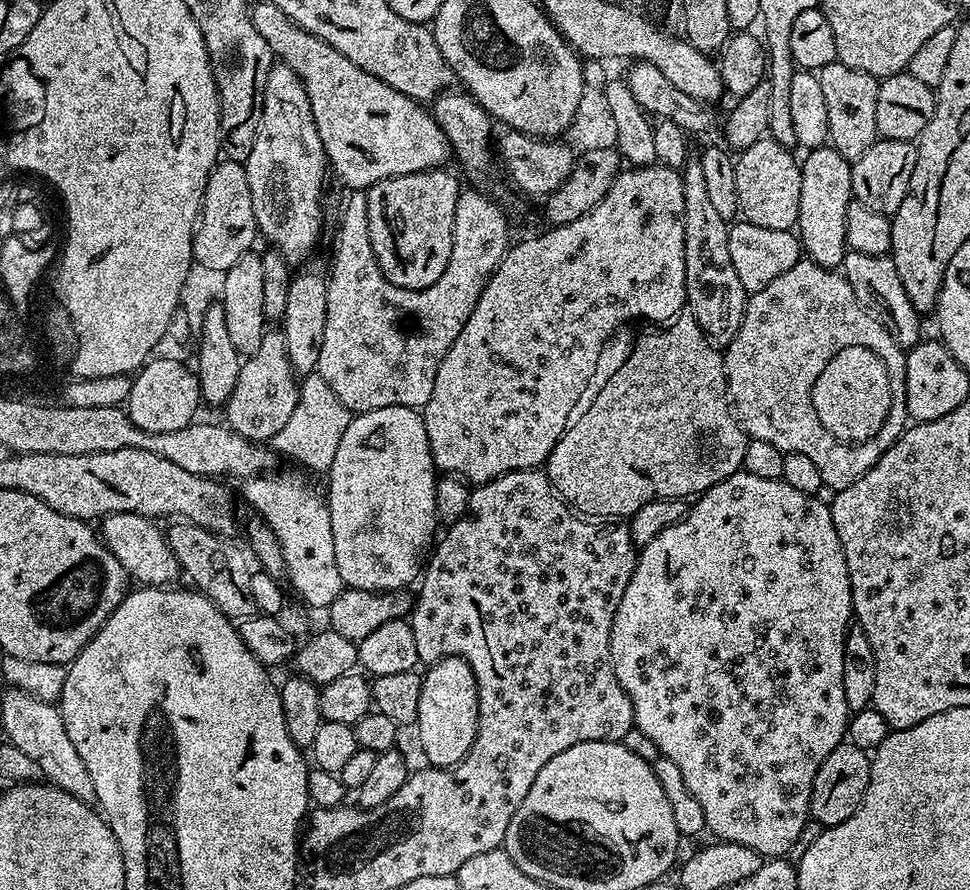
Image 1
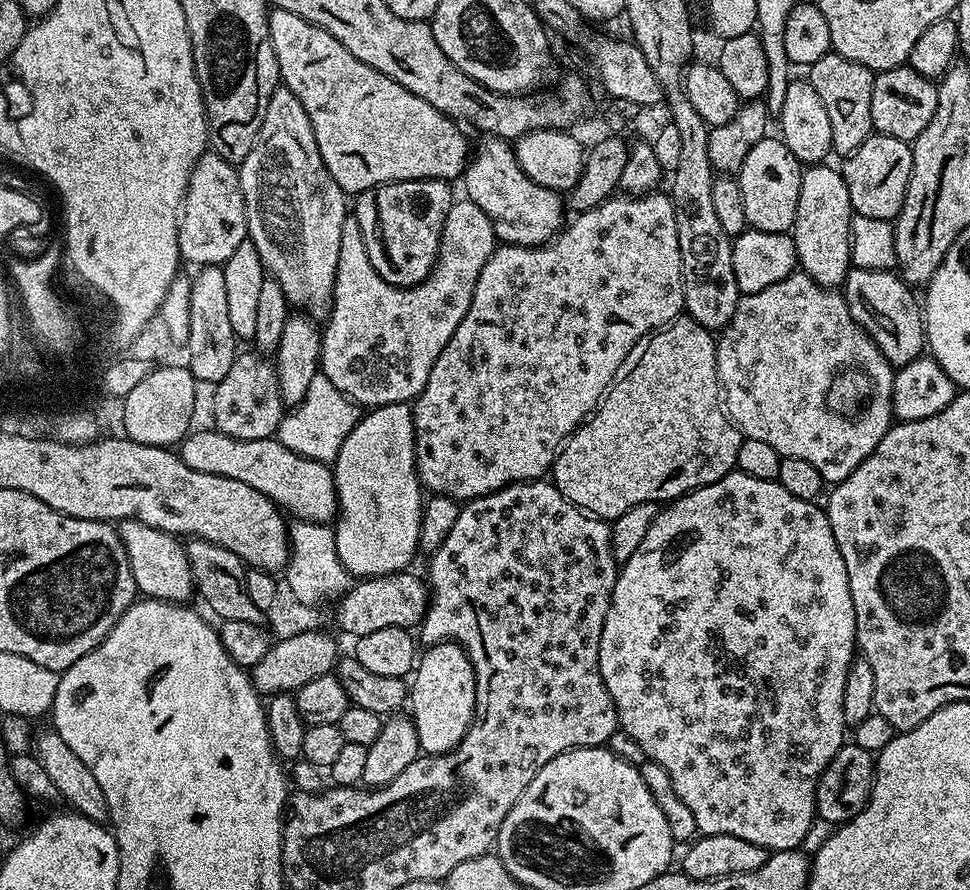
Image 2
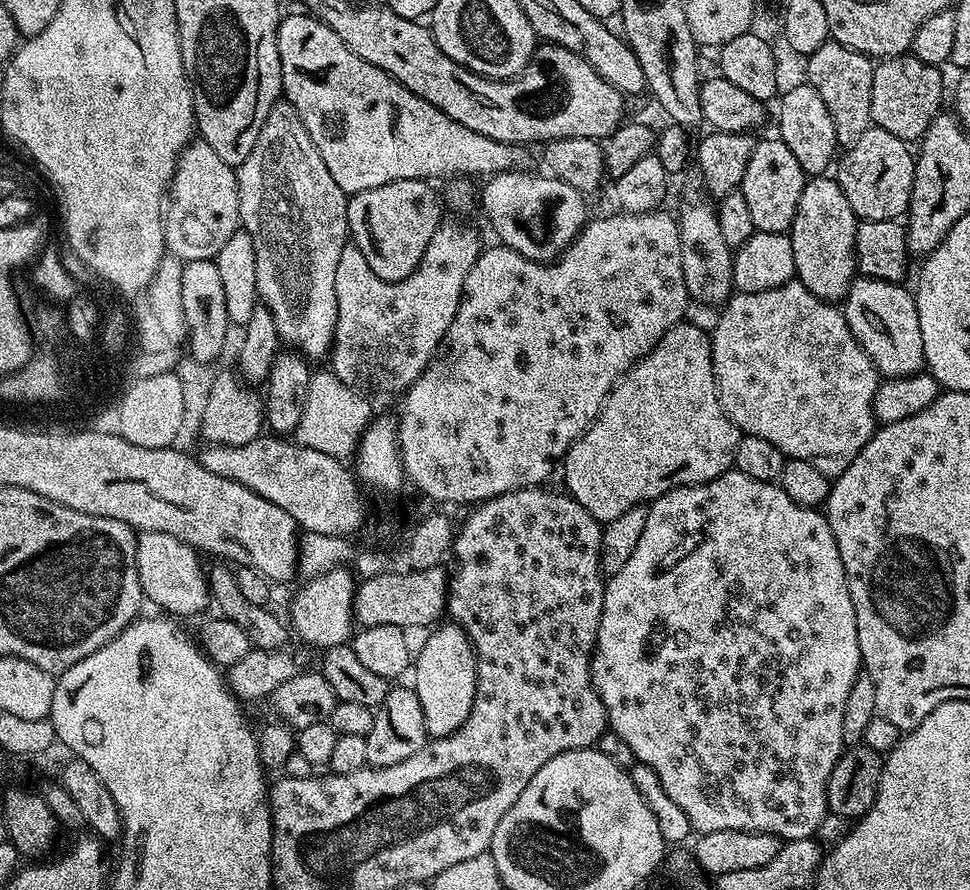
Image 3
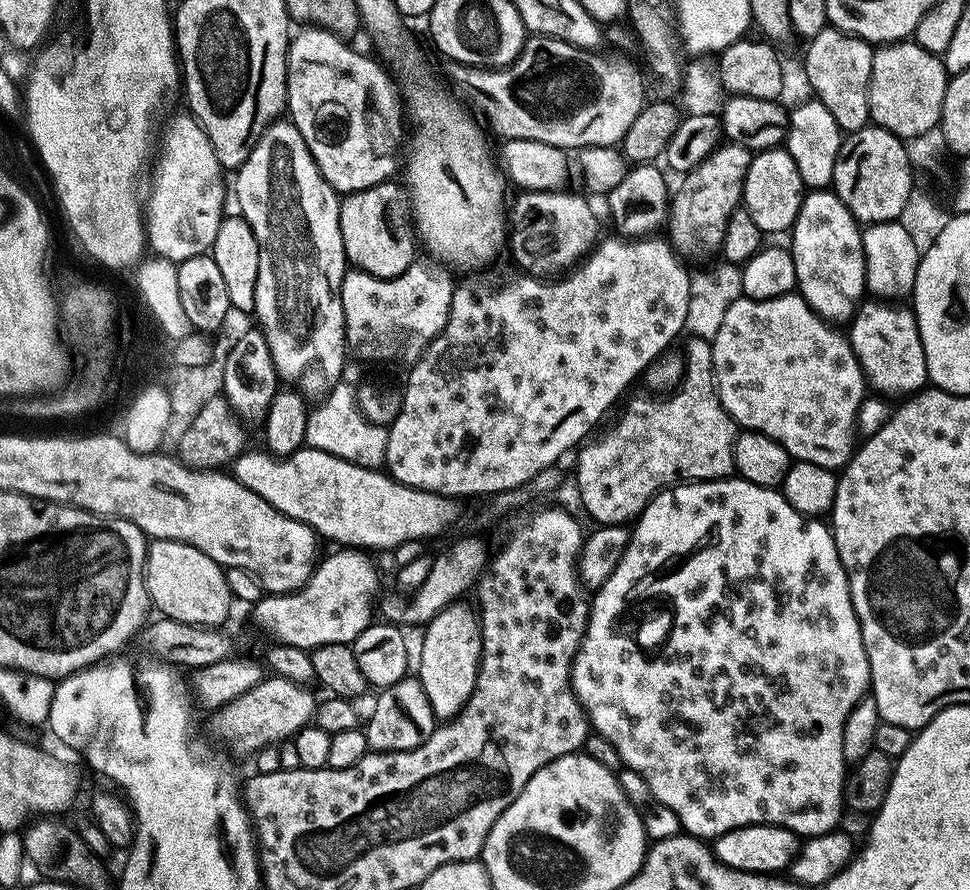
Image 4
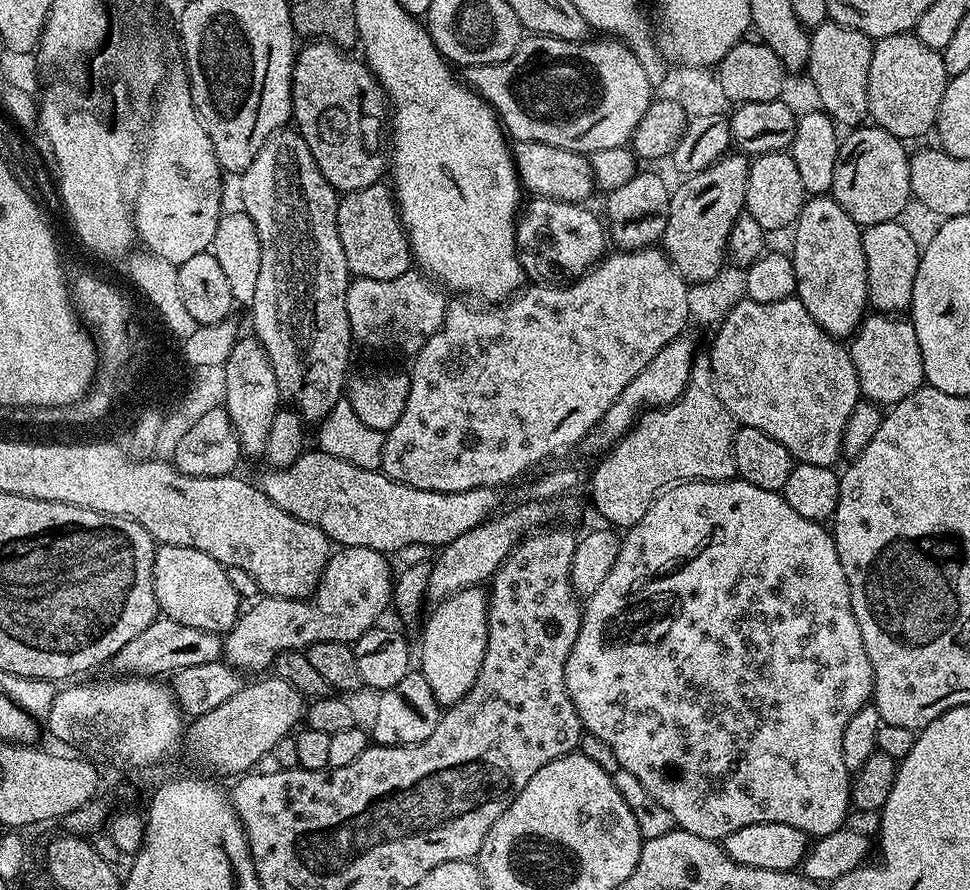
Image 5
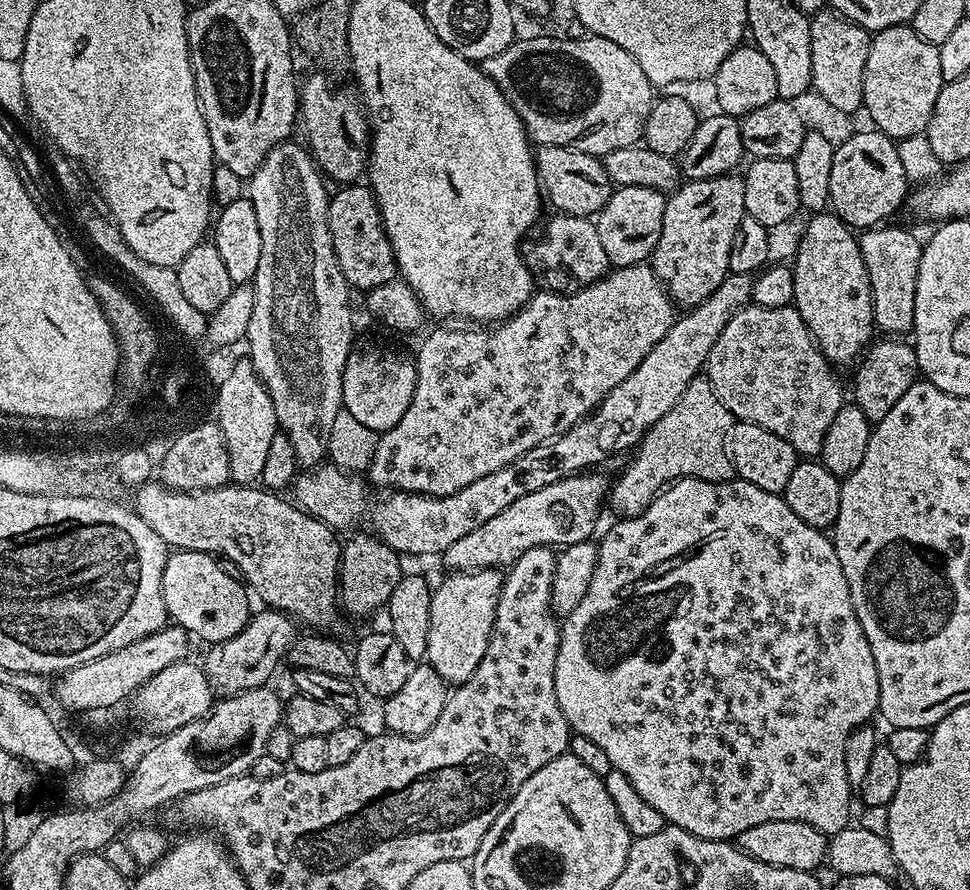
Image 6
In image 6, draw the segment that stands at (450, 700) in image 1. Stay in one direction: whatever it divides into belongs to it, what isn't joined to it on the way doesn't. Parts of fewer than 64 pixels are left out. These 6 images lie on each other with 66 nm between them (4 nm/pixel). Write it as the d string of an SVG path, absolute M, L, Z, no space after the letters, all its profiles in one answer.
M480 568L477 572L452 572L432 589L430 602L430 638L427 663L431 664L444 683L455 686L466 682L488 649L492 637L498 598L504 576L495 568Z

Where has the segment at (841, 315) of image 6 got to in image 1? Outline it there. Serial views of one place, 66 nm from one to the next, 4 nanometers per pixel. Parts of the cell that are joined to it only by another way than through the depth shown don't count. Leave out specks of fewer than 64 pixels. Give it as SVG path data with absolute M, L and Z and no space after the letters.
M830 146L813 148L803 157L802 198L798 198L796 228L803 255L823 268L839 269L846 251L846 210L854 202L852 166Z

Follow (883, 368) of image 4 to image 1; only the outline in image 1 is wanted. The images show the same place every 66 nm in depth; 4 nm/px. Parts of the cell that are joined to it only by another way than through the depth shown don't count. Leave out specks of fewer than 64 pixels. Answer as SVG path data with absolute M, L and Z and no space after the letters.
M845 251L842 275L850 290L854 290L854 298L894 338L894 342L905 350L911 350L920 343L921 313L914 310L910 298L906 298L906 290L902 290L902 278L898 278L898 270L894 270L891 255L875 256L861 252Z

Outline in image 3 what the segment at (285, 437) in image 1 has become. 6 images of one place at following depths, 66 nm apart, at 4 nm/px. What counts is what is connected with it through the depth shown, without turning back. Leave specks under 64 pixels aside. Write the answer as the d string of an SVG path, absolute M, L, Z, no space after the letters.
M331 370L313 371L310 378L310 394L306 397L306 410L302 414L302 422L298 422L294 433L295 443L301 448L330 454L335 460L351 457L368 425L374 419L372 404L364 396L367 395L342 382Z

